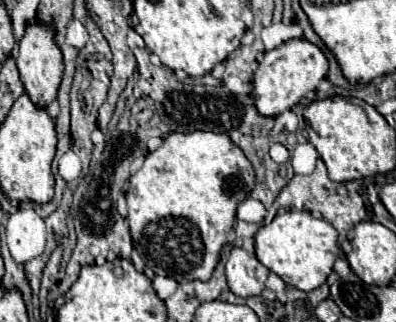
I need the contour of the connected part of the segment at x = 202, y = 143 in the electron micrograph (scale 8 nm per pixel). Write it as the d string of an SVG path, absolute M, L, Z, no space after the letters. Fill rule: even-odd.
M193 131L187 135L171 133L165 137L163 145L157 151L151 151L145 157L143 167L131 175L127 189L127 221L133 235L133 247L139 251L145 265L163 277L173 277L177 283L187 281L207 281L215 271L221 255L221 247L227 239L227 231L235 225L237 205L253 189L253 165L241 153L229 137L223 133L205 133Z

